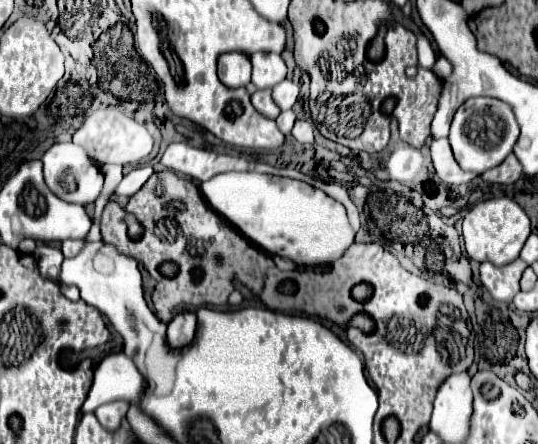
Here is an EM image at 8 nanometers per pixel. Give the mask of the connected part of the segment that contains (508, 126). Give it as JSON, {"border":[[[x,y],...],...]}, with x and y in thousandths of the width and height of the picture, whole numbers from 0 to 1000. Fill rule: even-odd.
{"border":[[[874,221],[851,243],[840,270],[836,329],[859,383],[896,392],[937,365],[937,356],[952,342],[952,329],[959,324],[963,302],[963,275],[952,261],[952,243],[941,230],[922,221]]]}

